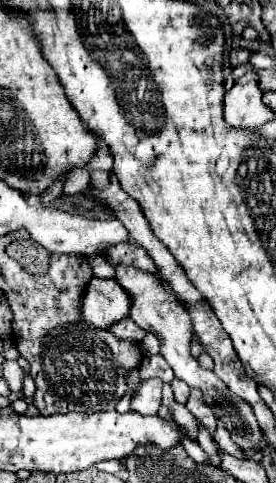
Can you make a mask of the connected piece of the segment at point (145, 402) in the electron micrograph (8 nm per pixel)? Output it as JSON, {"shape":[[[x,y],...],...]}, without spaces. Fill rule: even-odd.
{"shape":[[[148,379],[144,381],[136,393],[130,399],[130,407],[136,413],[142,415],[156,415],[162,399],[162,381],[160,379]]]}

